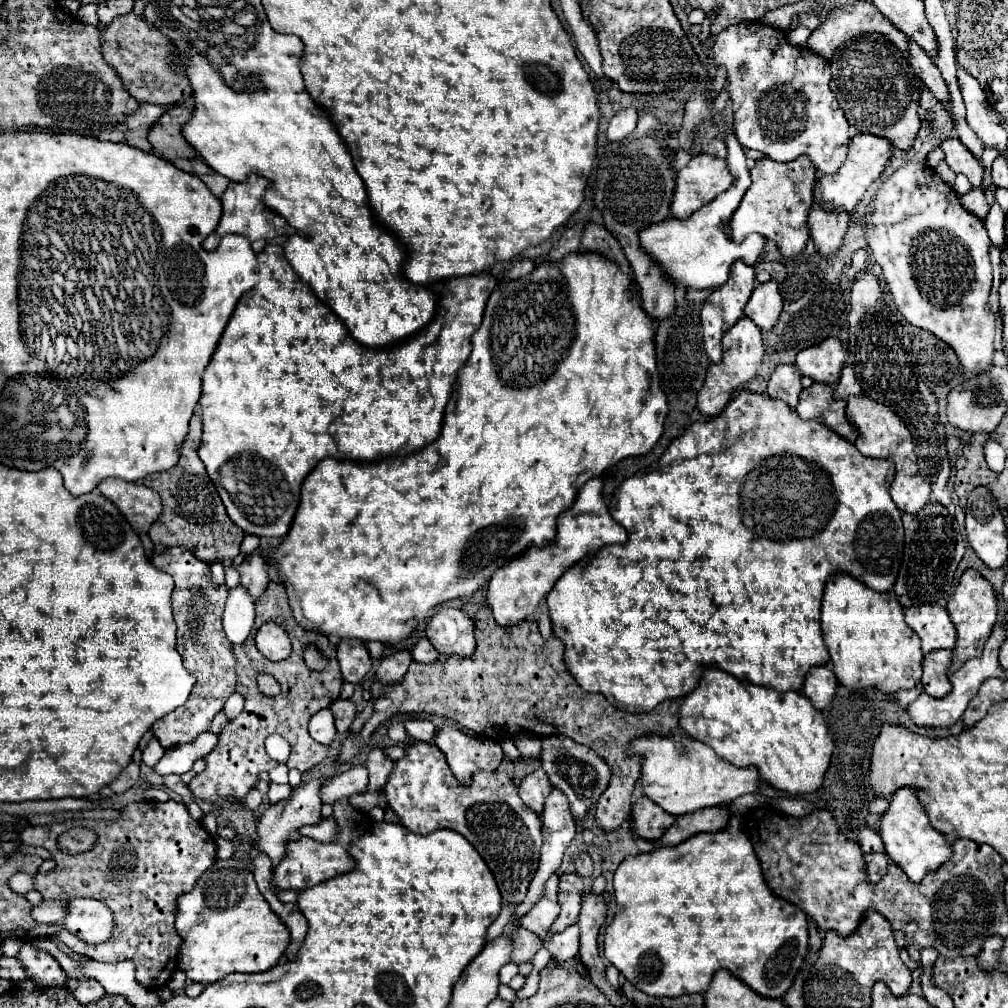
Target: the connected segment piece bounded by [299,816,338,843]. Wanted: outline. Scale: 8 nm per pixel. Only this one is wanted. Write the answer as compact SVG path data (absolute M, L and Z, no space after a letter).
M332 816L324 819L318 825L304 826L299 830L299 833L304 836L311 837L323 843L330 843L337 834L338 826L334 823Z

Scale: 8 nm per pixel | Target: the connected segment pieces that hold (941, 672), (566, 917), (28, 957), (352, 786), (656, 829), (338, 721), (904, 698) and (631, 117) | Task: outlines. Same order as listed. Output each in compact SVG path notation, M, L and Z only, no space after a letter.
M937 650L925 656L923 660L923 688L929 696L943 698L951 692L951 680L947 676L947 668L951 666L953 652L951 650Z
M559 890L559 904L561 904L561 914L557 918L557 922L553 924L553 928L557 928L557 932L561 932L561 928L567 928L569 924L577 922L579 916L579 908L581 908L581 892L577 890Z
M25 944L17 956L23 966L27 968L27 976L37 984L37 986L63 986L67 974L61 970L57 960L49 956L47 952L33 950L31 944Z
M353 766L349 770L339 772L337 776L329 778L325 782L325 788L321 790L321 800L333 804L341 796L353 796L353 794L363 794L367 790L369 778L367 778L367 768L365 766Z
M639 798L633 804L633 820L637 834L645 840L653 840L659 838L661 832L665 832L665 828L673 826L677 818L669 816L669 812L665 812L657 804L651 804L649 798Z
M335 700L331 704L331 710L333 710L333 716L335 716L335 726L337 726L337 732L339 734L347 734L349 728L351 728L351 722L355 720L355 704L349 702L349 700Z
M915 686L915 688L911 688L911 690L899 690L895 696L889 696L889 698L895 700L895 702L899 702L901 706L907 706L907 704L911 704L913 700L917 700L921 692L923 692L923 688L921 688L921 686Z
M629 108L629 110L617 112L609 120L609 128L607 128L609 142L621 142L621 140L625 140L635 130L635 126L637 126L637 110Z

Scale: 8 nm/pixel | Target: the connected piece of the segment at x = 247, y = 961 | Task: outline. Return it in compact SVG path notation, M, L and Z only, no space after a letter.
M215 860L213 868L177 904L175 928L183 938L179 968L195 982L211 984L231 972L265 972L289 946L289 930L259 892L253 872L243 870L243 862Z

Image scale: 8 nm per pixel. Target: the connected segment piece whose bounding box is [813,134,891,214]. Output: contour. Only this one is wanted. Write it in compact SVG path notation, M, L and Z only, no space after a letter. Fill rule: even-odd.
M855 134L849 140L849 154L847 154L845 164L835 174L827 174L817 180L815 190L813 190L815 202L821 208L847 210L851 214L857 208L857 204L861 202L865 190L879 178L879 174L883 172L889 158L891 158L891 146L885 138L869 136L869 134Z

